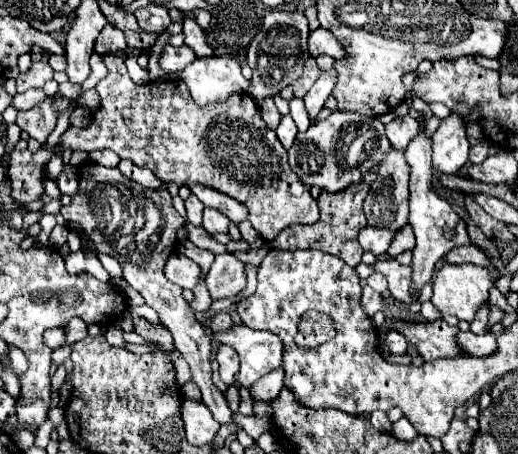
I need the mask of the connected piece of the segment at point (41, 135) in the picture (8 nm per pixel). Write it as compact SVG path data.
M45 98L45 102L37 104L31 110L17 112L17 126L29 134L29 138L35 138L37 142L45 144L47 136L53 132L57 124L57 114L53 110L51 98Z

